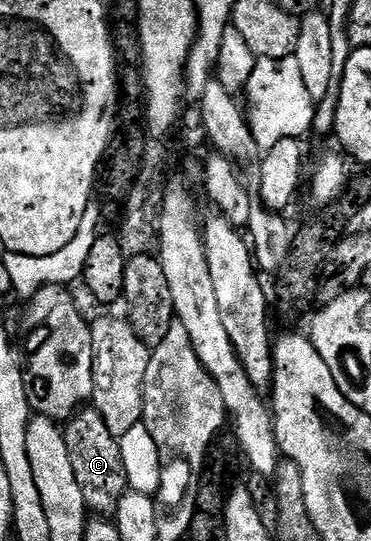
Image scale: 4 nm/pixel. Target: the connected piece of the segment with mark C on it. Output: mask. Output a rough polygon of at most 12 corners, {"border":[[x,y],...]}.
{"border":[[94,407],[64,429],[74,477],[96,515],[128,489],[120,442]]}

